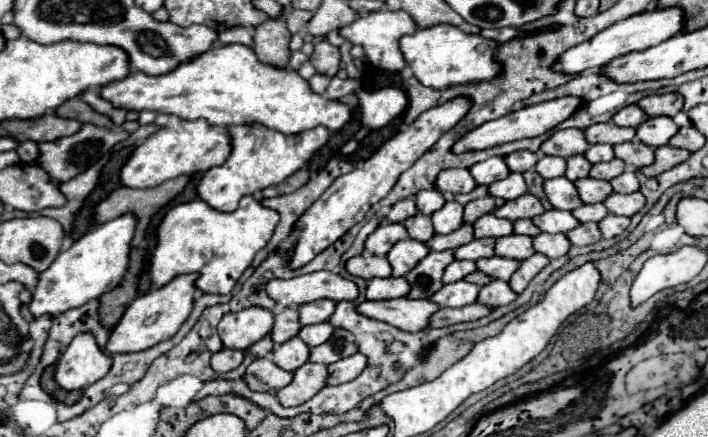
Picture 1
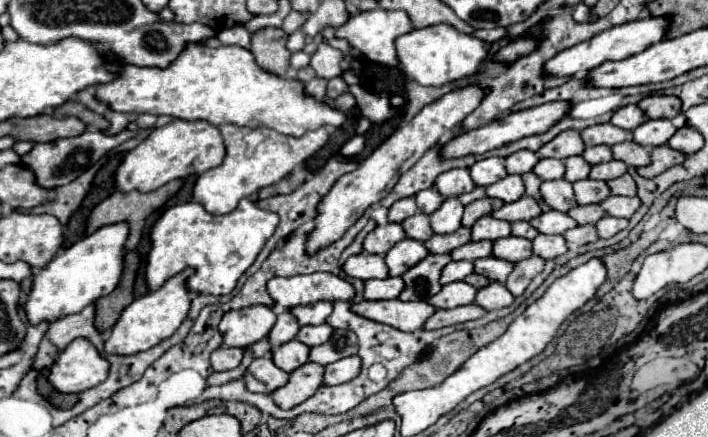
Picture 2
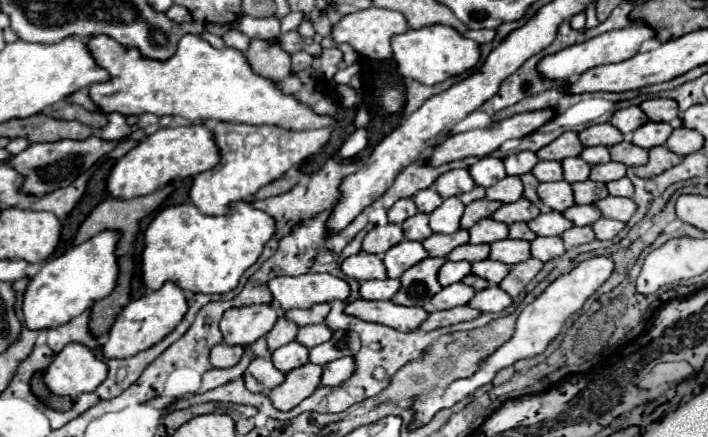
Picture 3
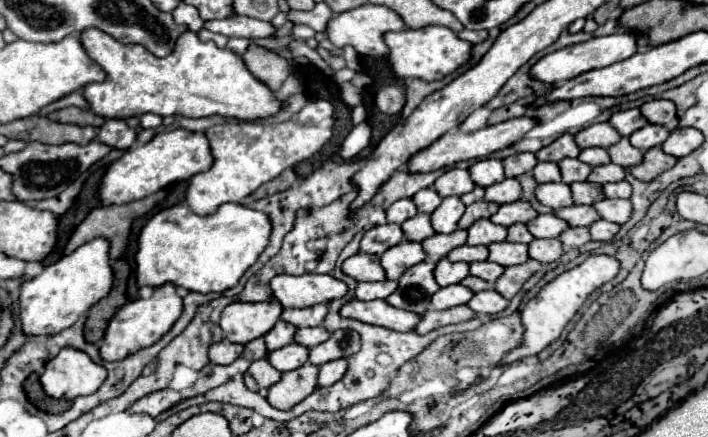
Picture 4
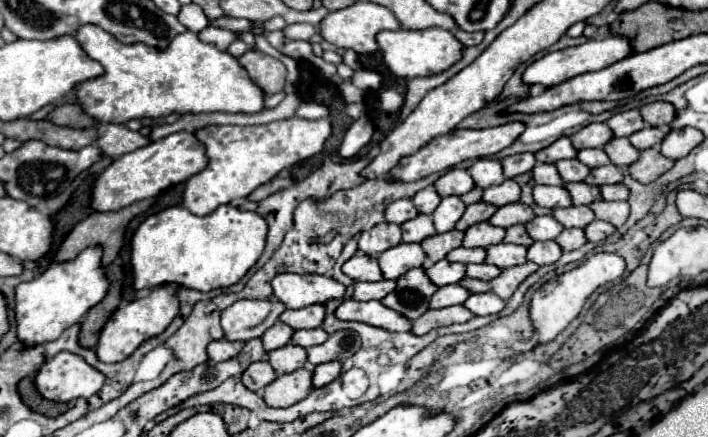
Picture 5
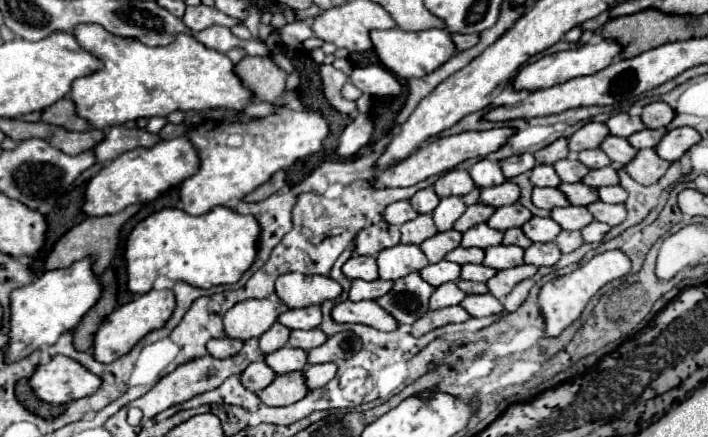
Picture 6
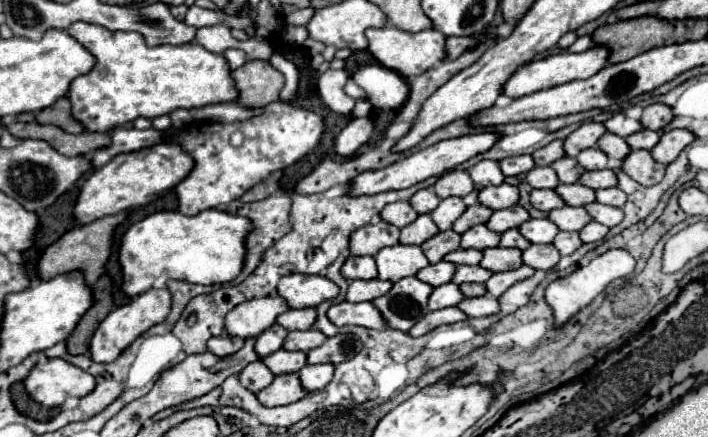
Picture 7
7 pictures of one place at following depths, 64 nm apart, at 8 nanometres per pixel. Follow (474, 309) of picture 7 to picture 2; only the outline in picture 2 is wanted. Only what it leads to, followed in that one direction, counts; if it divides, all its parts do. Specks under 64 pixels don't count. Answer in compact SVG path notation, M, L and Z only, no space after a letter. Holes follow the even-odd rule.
M490 282L488 286L480 288L476 294L474 304L482 306L484 310L498 310L498 308L506 308L514 302L514 296L508 292L508 288L500 282Z

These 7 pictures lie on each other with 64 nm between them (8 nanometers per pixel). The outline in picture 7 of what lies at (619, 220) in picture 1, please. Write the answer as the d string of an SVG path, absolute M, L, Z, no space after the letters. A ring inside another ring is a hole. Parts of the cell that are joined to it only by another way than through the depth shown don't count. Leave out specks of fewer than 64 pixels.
M590 222L580 230L580 240L582 242L602 242L606 234L608 234L608 228L604 224Z

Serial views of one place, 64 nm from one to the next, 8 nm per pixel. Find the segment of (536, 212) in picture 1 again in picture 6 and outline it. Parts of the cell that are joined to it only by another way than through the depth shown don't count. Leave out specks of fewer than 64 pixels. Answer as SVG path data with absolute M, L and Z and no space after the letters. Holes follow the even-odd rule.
M520 202L512 204L512 206L502 206L498 208L490 220L486 222L490 228L494 230L500 230L500 232L506 232L508 228L516 228L516 226L522 226L524 222L528 222L532 218L530 210L526 210Z

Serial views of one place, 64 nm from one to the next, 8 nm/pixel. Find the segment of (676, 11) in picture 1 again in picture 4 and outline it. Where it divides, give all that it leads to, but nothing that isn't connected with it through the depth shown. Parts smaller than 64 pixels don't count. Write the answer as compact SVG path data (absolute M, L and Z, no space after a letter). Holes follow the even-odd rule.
M618 30L610 36L598 36L592 40L586 40L582 44L574 44L556 52L550 52L546 56L542 56L534 66L532 66L532 78L540 80L544 84L556 84L556 82L564 82L570 78L576 78L578 74L584 74L588 70L596 70L596 68L604 68L608 64L616 64L620 60L626 60L628 56L636 54L636 44L638 44L638 36L630 34L626 30Z

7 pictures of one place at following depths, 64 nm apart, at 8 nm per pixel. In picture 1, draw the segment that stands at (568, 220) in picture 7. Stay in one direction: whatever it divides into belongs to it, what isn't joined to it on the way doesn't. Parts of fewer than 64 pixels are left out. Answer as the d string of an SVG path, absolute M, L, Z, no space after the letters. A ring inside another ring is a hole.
M582 204L580 208L572 210L572 214L580 222L600 222L602 218L608 216L608 210L606 210L604 204Z

